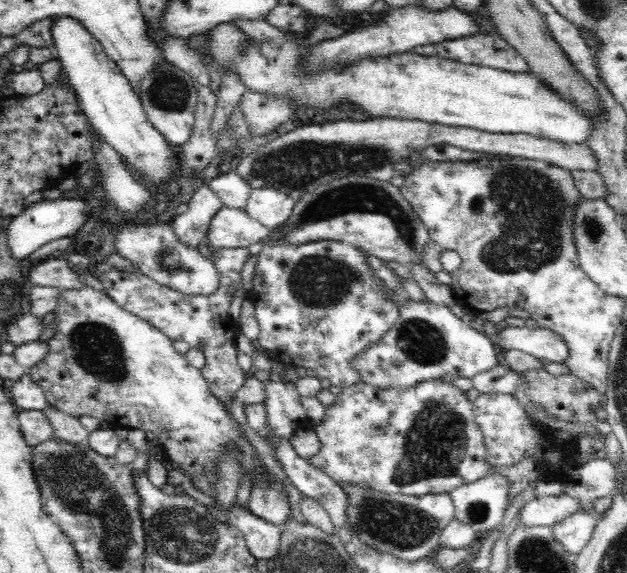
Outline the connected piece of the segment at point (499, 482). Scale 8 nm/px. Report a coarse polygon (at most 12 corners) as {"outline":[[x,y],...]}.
{"outline":[[486,474],[448,493],[455,519],[482,537],[502,525],[509,480]]}

